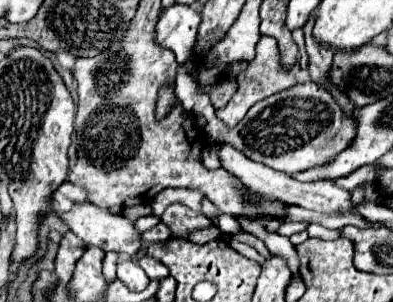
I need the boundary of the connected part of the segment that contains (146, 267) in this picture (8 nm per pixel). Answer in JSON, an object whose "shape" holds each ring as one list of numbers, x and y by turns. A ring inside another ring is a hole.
{"shape":[[148,254,146,256,142,256,140,260,138,260,138,264,142,266,142,270,146,272,146,276,148,278,158,278,158,280,162,280,162,278,166,278,170,272,168,272,168,268,162,264,162,262,158,262,158,260,152,260]]}

